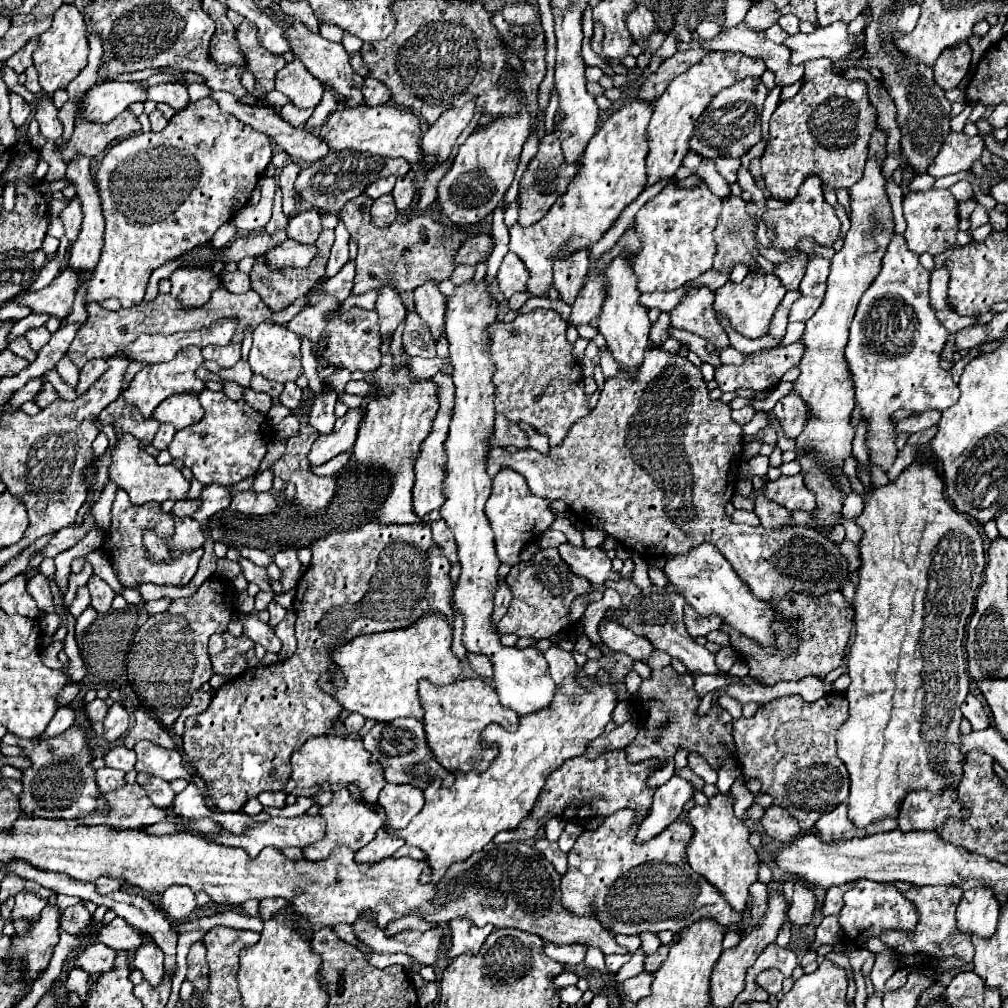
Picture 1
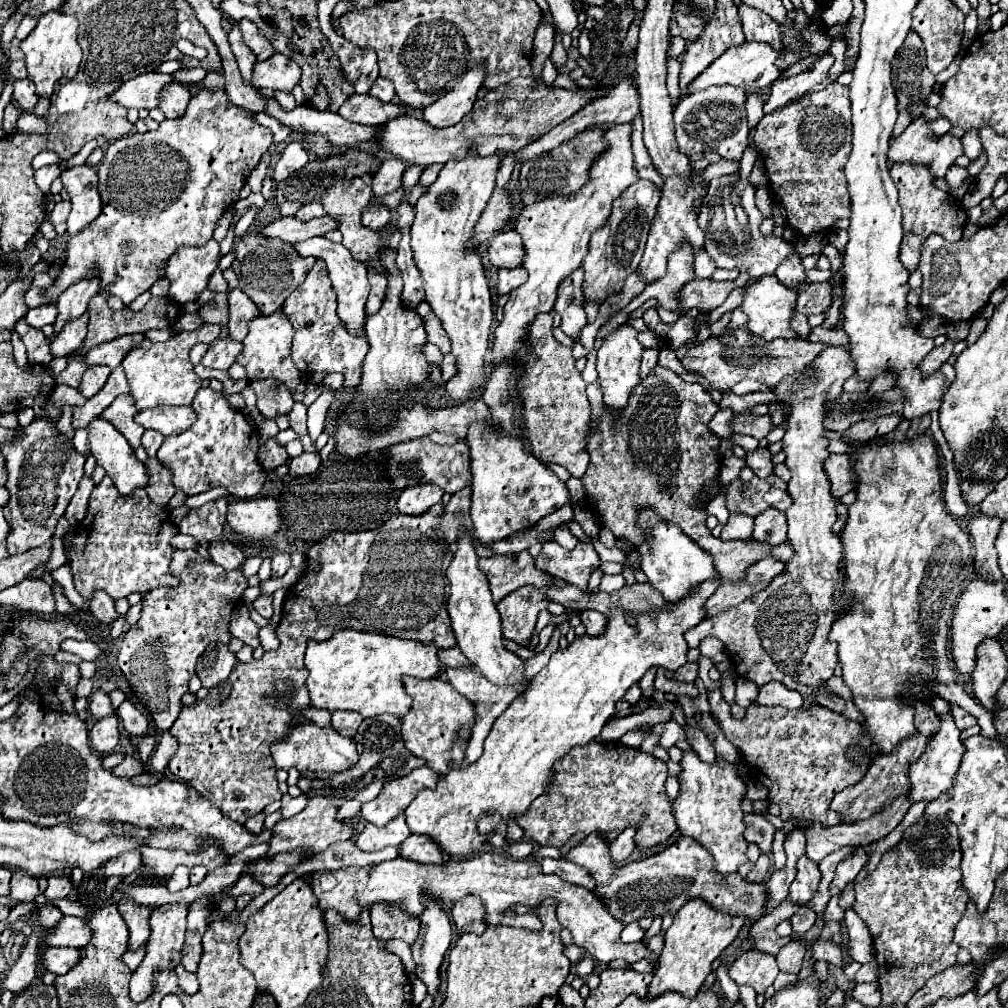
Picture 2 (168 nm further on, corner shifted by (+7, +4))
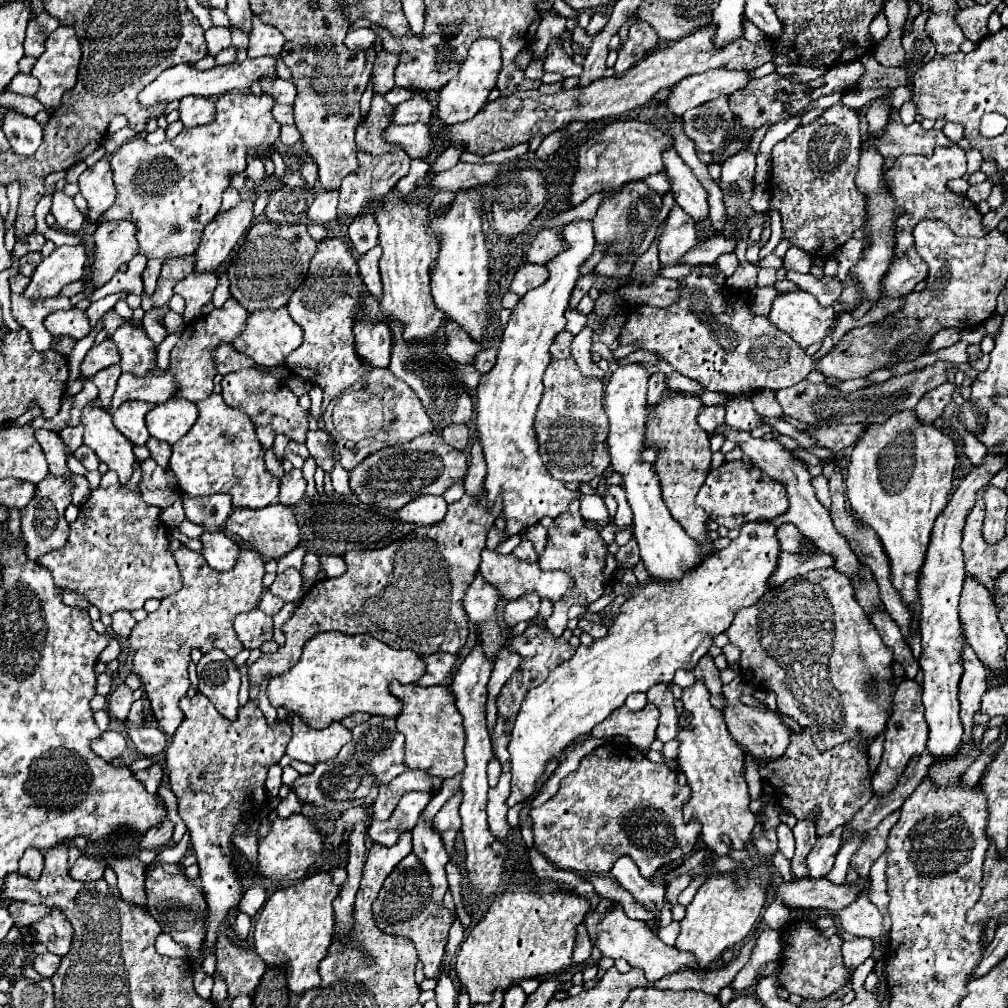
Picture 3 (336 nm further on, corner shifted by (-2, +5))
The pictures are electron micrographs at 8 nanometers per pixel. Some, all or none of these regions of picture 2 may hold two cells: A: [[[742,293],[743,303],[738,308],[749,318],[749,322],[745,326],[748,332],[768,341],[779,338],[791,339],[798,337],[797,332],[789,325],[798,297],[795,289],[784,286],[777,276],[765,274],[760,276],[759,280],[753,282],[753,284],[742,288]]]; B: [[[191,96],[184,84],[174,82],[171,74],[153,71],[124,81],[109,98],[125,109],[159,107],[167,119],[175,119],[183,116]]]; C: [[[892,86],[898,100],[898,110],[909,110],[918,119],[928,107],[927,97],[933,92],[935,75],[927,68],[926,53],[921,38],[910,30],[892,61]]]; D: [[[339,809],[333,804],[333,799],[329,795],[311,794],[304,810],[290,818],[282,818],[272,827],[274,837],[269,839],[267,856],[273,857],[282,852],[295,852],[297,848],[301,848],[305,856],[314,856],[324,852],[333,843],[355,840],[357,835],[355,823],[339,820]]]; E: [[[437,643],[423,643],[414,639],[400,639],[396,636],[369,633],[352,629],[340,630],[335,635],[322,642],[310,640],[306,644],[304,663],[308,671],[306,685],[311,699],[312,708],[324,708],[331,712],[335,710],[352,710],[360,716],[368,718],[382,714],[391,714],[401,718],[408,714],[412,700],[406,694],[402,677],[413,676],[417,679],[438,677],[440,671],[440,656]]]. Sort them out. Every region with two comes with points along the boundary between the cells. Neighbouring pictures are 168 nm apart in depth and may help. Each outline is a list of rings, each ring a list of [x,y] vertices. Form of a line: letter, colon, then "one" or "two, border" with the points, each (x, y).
A: one
B: two, border (173, 81), (167, 83), (158, 92), (158, 106)
C: one
D: one
E: one

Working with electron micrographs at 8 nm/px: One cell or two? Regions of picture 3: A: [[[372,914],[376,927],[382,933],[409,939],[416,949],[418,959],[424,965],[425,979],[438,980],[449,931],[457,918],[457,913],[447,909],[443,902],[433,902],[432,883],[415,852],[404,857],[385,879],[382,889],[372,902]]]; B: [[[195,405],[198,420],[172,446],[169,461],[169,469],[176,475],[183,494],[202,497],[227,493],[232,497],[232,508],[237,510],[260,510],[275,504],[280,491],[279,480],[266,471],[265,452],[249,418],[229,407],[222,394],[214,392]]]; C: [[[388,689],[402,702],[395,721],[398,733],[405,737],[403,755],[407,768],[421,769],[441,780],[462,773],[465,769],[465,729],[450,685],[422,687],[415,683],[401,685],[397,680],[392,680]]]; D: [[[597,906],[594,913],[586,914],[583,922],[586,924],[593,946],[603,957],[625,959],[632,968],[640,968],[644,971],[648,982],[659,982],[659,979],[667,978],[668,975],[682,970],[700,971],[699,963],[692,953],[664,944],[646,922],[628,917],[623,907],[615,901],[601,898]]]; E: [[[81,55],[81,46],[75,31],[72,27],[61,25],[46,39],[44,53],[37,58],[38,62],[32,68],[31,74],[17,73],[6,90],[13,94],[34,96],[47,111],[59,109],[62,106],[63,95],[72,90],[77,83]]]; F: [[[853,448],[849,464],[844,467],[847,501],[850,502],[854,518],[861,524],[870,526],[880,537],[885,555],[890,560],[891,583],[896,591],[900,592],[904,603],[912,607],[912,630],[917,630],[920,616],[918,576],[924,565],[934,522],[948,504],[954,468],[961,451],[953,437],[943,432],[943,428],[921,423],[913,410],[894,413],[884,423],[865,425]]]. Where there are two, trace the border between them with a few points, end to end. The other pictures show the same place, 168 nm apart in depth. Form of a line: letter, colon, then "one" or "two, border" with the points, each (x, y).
A: one
B: one
C: one
D: one
E: two, border (31, 73), (38, 81), (38, 88), (34, 95)
F: one

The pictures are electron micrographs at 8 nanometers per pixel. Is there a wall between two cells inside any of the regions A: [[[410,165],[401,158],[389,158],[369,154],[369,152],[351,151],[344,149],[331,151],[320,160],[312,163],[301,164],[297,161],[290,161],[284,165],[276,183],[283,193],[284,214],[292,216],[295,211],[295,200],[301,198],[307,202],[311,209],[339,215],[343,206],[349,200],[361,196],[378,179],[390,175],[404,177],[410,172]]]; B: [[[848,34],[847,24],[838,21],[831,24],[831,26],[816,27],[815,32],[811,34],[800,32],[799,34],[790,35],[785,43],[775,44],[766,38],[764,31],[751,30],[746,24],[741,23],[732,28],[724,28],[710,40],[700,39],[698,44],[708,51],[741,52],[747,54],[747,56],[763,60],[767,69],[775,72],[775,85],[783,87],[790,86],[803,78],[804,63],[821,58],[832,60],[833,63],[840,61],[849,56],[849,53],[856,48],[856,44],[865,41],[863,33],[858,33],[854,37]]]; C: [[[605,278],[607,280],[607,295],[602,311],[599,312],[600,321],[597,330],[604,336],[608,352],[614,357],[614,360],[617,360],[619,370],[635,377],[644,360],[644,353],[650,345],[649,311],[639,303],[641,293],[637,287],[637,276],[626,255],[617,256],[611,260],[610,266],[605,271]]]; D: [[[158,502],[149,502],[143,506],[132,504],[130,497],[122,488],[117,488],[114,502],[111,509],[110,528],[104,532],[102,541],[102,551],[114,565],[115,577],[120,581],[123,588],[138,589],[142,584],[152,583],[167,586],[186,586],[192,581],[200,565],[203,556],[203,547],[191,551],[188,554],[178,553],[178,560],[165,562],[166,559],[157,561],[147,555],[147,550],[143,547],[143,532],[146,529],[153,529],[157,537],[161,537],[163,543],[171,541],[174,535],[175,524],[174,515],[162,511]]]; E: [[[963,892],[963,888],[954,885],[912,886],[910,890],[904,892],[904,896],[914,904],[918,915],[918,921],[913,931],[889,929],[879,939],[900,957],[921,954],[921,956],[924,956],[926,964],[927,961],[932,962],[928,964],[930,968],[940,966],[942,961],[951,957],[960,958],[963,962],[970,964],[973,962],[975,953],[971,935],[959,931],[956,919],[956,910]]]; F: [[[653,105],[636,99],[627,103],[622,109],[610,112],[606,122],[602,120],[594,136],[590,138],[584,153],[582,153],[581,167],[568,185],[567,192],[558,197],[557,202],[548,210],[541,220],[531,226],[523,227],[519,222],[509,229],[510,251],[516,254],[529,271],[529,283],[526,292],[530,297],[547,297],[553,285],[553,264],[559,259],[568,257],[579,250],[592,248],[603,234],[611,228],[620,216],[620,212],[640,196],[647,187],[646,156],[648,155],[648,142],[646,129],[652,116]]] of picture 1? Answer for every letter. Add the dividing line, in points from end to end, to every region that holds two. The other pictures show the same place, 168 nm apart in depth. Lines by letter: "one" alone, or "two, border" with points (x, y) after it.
A: two, border (303, 164), (293, 183), (293, 189), (297, 196)
B: two, border (782, 45), (789, 50), (789, 61), (791, 63), (803, 64)
C: one
D: one
E: one
F: one

